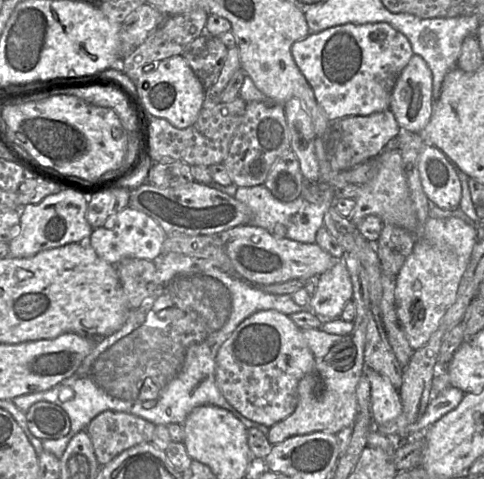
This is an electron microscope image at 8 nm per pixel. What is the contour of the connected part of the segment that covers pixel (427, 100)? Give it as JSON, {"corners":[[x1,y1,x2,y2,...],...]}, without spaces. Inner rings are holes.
{"corners":[[413,54,392,91,389,109,401,131,420,133,433,113,433,77,426,61]]}

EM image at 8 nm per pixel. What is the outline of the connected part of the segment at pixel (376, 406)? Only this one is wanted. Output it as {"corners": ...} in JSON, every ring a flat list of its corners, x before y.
{"corners":[[366,370,371,385,371,413,375,425,391,425,402,414,402,402,397,389,387,377]]}

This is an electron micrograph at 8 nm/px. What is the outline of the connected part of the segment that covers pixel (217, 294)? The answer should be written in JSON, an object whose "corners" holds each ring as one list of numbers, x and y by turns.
{"corners":[[167,253,163,255,157,256,153,261,157,268,158,273,158,288,154,292,154,294,148,298,142,305,136,310,130,311,129,316,122,326,120,330,115,332,114,334,101,339,97,342,92,352,83,360,80,367,77,371,70,376,69,378,63,380,59,384,53,386,52,388,41,391,34,392,25,395,18,396,13,400,14,404,23,412,27,412,29,408,36,402,51,402,58,406,60,406,69,416,71,427,70,431,67,435,59,438,59,439,45,439,42,440,43,448,45,451,48,451,54,454,57,458,61,458,64,454,68,443,78,432,86,430,89,423,100,413,104,411,115,411,115,412,125,412,138,417,141,417,155,425,166,425,172,423,183,424,186,420,187,416,197,407,204,405,212,405,223,408,229,412,231,412,239,421,243,423,243,425,247,429,256,428,260,430,265,436,268,435,269,427,259,424,257,422,253,422,243,415,241,415,235,408,233,408,227,400,223,397,221,392,219,391,216,381,215,381,215,366,216,366,216,355,221,347,221,345,229,338,229,336,233,333,233,331,249,316,252,314,262,311,262,310,276,310,282,314,287,316,292,315,293,313,297,313,300,311,308,311,313,312,309,306,299,306,295,303,292,296,289,294,277,295,271,294,263,291,259,287,248,283,242,278,233,278,230,275,226,274,216,266,214,266,209,260,199,259,195,257,190,257,187,255,183,255,180,253]]}

